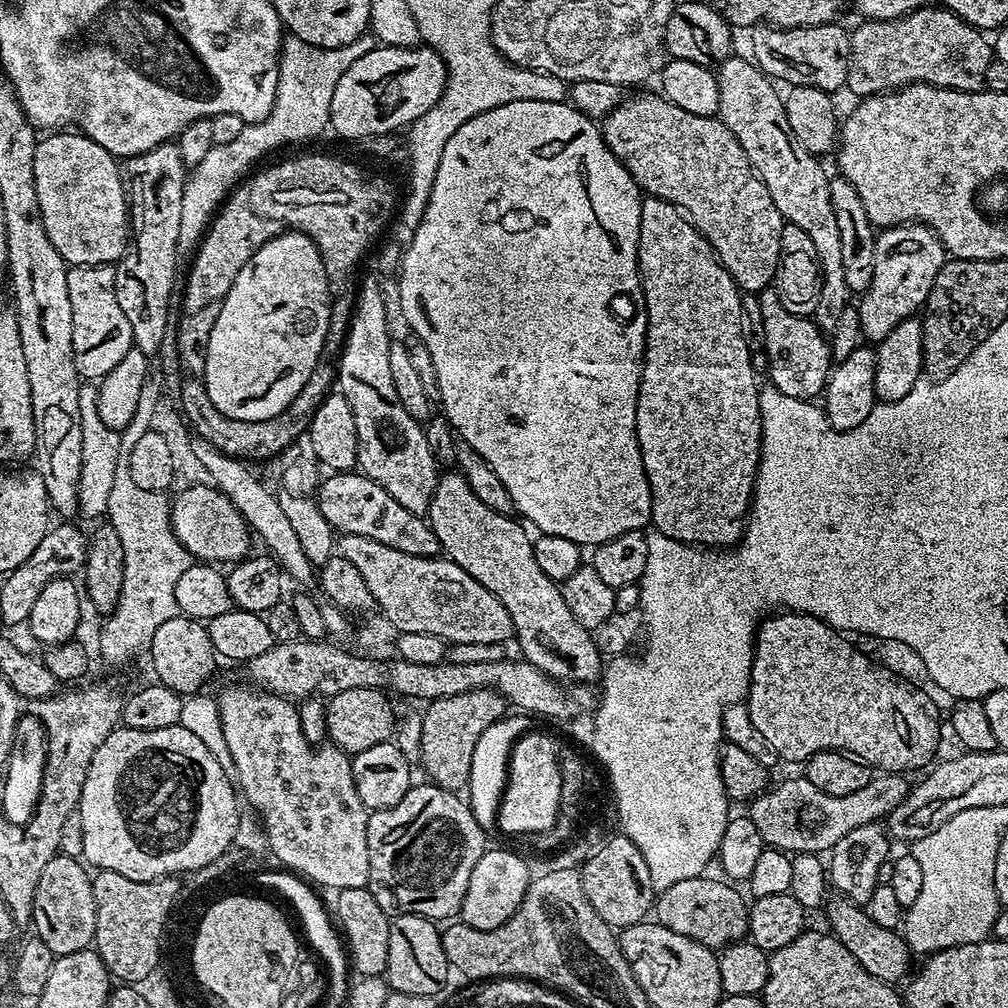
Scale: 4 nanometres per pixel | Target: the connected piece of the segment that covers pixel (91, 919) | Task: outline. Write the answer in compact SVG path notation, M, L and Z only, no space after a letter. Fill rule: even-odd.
M57 854L47 864L46 870L42 870L42 878L38 878L38 890L34 890L31 927L36 928L35 935L46 942L46 946L50 946L57 957L74 954L95 941L96 907L92 876L77 857Z

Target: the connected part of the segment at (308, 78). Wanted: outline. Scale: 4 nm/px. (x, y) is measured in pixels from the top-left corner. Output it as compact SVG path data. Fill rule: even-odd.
M365 34L340 48L323 49L302 42L302 38L297 36L285 35L280 50L278 90L272 113L260 124L245 124L242 134L238 134L234 142L213 144L210 154L198 161L187 177L182 194L182 222L178 222L178 253L195 253L214 213L227 201L230 193L239 185L236 183L243 178L244 171L255 160L262 159L267 152L283 144L312 140L323 128L329 127L330 102L334 98L338 78L342 78L353 62L377 47L377 44L375 36Z

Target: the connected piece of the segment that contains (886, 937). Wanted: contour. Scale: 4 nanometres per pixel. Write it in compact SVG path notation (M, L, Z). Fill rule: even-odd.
M843 898L829 899L826 904L827 912L829 924L827 927L831 935L835 936L838 942L842 942L842 946L846 946L846 950L850 950L854 958L858 958L862 970L874 974L874 978L884 980L891 985L895 985L896 980L903 981L909 975L913 967L914 953L897 929L878 926L878 922L871 920L861 905L853 904L851 900ZM908 967L910 967L909 972Z

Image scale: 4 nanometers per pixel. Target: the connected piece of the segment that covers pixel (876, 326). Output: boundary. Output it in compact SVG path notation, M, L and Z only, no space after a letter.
M896 224L893 228L883 229L877 235L874 246L874 278L870 278L870 286L858 301L865 341L879 342L886 338L886 334L890 334L890 330L894 330L894 326L898 326L898 322L913 319L923 309L934 286L934 278L938 278L938 270L945 262L944 243L934 230L924 224Z

